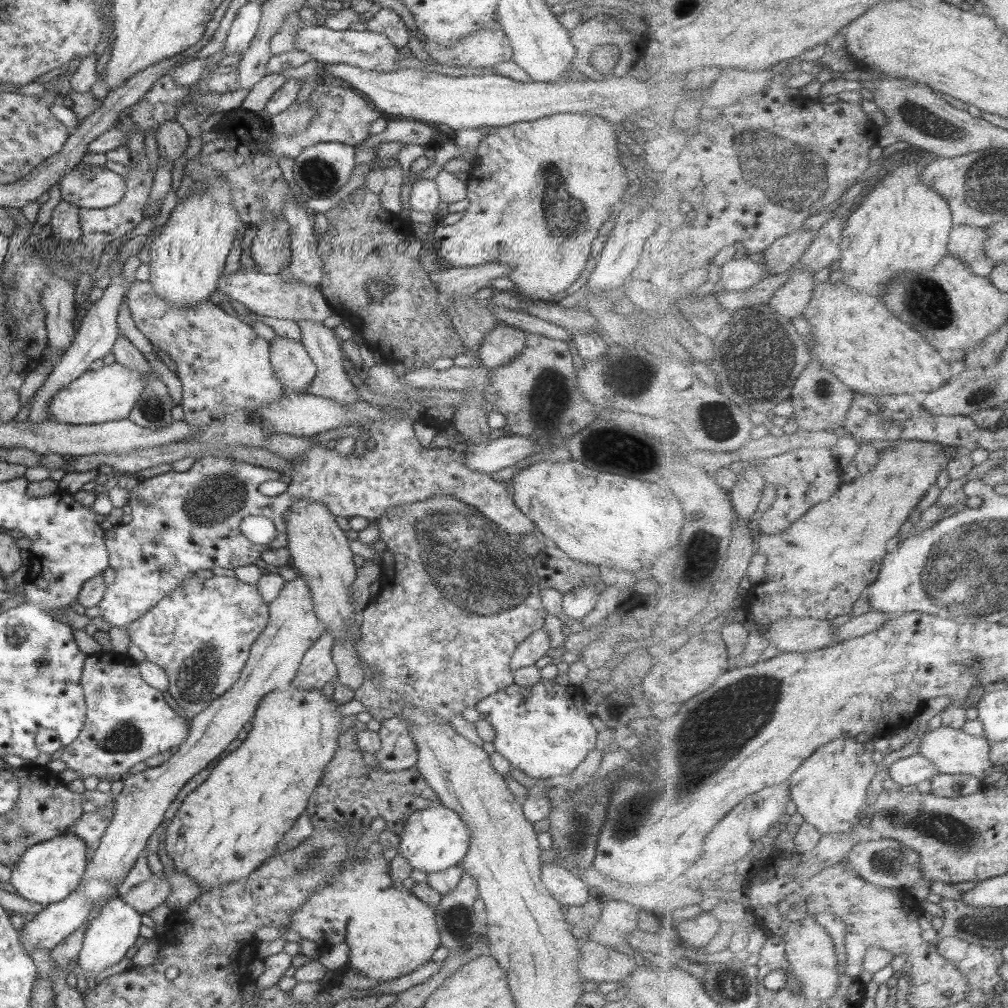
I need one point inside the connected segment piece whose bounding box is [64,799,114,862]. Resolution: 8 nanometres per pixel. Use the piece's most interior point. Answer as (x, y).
(89, 827)

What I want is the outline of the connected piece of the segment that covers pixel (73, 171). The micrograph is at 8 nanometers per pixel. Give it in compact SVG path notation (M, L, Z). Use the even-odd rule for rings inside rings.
M77 163L69 169L59 180L60 200L78 209L105 209L114 206L123 197L124 182L120 174L109 171L104 166L85 166Z

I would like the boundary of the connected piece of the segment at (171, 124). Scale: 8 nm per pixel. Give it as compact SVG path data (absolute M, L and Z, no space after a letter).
M176 120L163 122L157 132L154 132L155 142L157 142L158 156L166 163L173 166L173 163L188 147L188 137L183 128Z

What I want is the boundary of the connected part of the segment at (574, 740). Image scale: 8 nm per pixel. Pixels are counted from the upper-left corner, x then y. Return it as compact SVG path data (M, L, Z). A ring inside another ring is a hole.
M540 678L533 686L511 684L503 690L489 694L474 709L479 719L485 720L495 731L491 741L494 751L531 778L569 776L587 752L596 746L598 732L591 725L590 717L583 709L585 695L576 686L559 686L553 680ZM521 691L527 691L521 696Z

